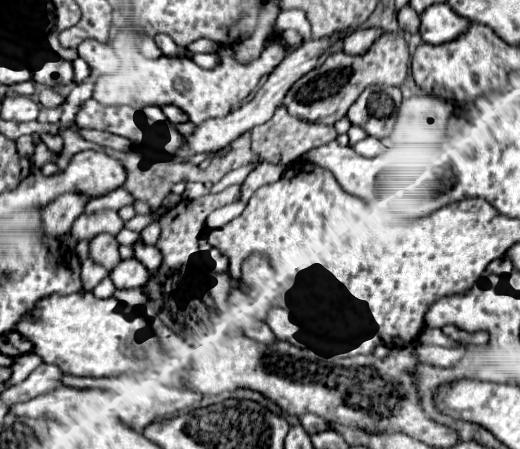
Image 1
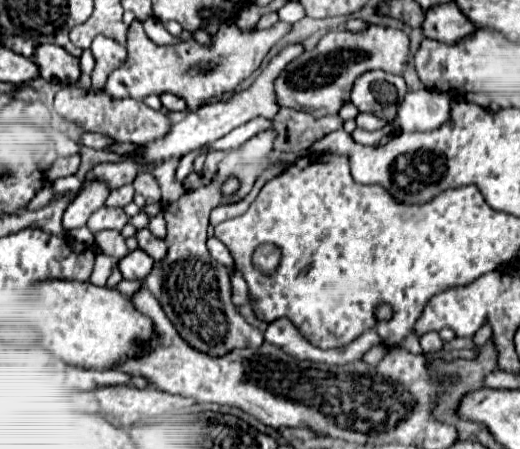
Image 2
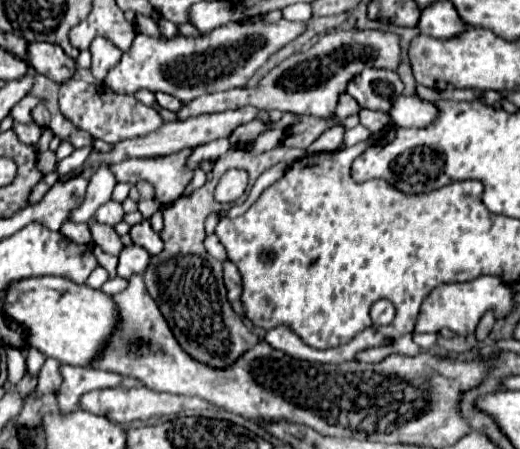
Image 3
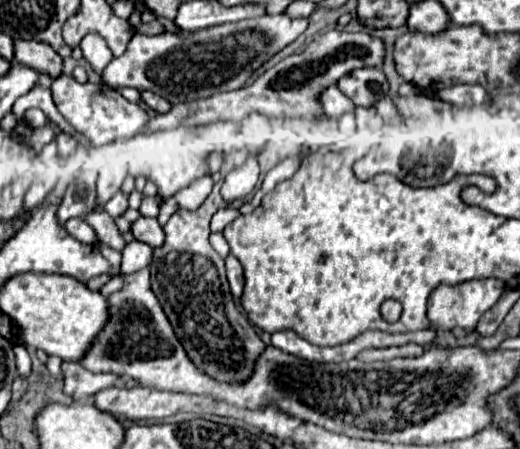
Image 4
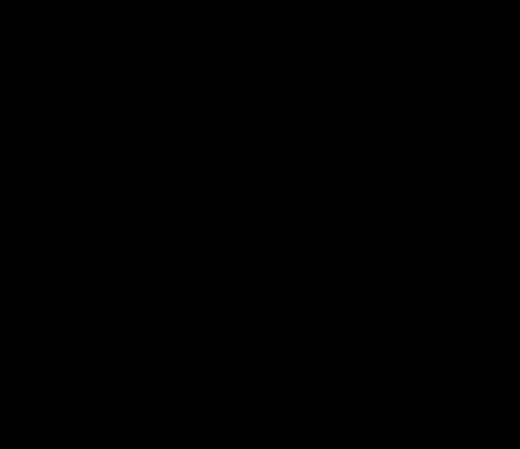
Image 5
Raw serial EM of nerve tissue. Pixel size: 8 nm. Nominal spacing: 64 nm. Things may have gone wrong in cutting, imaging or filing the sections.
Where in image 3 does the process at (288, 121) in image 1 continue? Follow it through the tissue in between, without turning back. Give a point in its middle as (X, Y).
(307, 130)

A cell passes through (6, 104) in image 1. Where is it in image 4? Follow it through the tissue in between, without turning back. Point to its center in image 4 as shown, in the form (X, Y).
(35, 118)

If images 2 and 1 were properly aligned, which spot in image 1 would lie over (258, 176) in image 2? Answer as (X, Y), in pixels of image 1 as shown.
(254, 184)

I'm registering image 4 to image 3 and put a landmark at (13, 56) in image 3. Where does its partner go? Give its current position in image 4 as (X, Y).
(6, 57)

